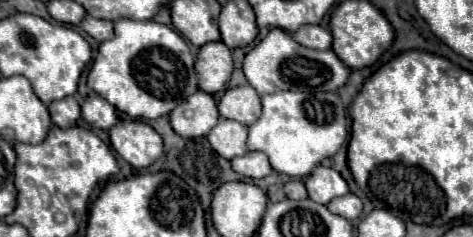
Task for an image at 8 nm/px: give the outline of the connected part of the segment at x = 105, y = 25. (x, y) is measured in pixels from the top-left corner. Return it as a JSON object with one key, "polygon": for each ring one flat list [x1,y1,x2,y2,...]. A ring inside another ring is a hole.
{"polygon":[[84,16,82,24,80,24,94,40,104,42,108,38,114,36,114,24,108,20,100,20,100,18,92,18,92,16]]}

